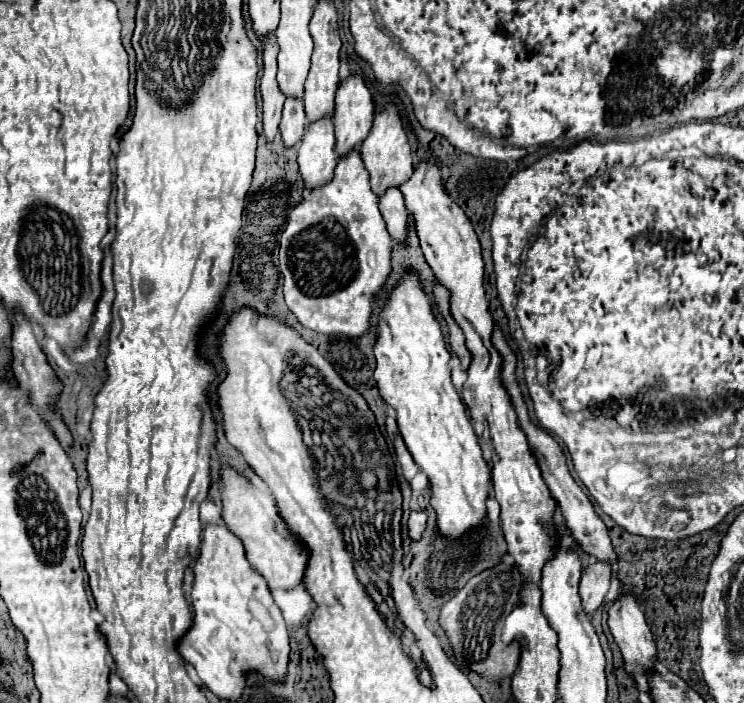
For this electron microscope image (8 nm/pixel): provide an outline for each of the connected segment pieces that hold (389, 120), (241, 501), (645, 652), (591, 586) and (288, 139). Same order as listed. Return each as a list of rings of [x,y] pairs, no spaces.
[[[386,106],[384,110],[376,112],[374,126],[372,126],[368,138],[364,140],[364,144],[360,146],[360,156],[370,174],[370,186],[376,196],[384,196],[384,192],[388,188],[400,188],[400,184],[404,184],[414,174],[412,172],[414,162],[412,162],[412,154],[410,154],[408,136],[406,136],[406,130],[404,130],[402,120],[394,106]]]
[[[222,468],[220,478],[224,482],[224,496],[222,496],[222,514],[226,526],[242,540],[246,548],[246,558],[256,572],[260,572],[270,590],[292,590],[304,582],[304,574],[310,560],[310,550],[288,530],[286,522],[282,520],[276,500],[270,492],[256,488],[234,472],[232,468]]]
[[[622,592],[620,598],[616,598],[608,610],[608,626],[618,648],[622,650],[628,674],[634,674],[634,666],[640,666],[642,670],[654,668],[654,638],[632,594]]]
[[[594,562],[586,568],[580,580],[580,598],[582,598],[582,608],[588,616],[592,616],[598,606],[604,602],[604,596],[610,588],[610,578],[612,570],[604,562]]]
[[[288,98],[284,104],[282,112],[282,122],[280,122],[280,134],[282,142],[286,148],[294,148],[302,142],[306,130],[306,116],[304,116],[304,104],[302,100]]]

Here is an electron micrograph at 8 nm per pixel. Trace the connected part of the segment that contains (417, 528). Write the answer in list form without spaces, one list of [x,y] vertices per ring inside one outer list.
[[[412,512],[408,518],[408,536],[412,540],[418,540],[426,526],[426,512]]]

